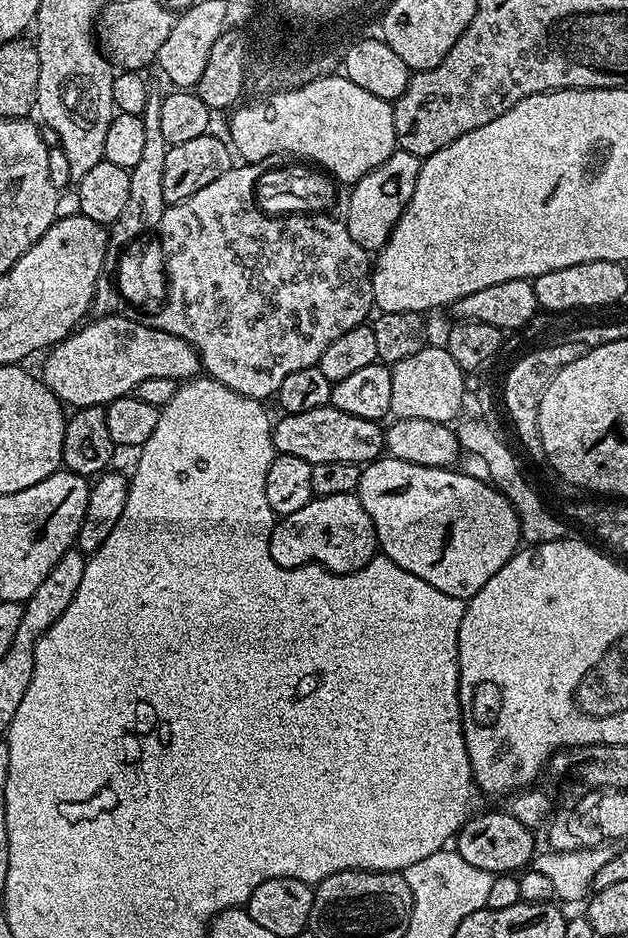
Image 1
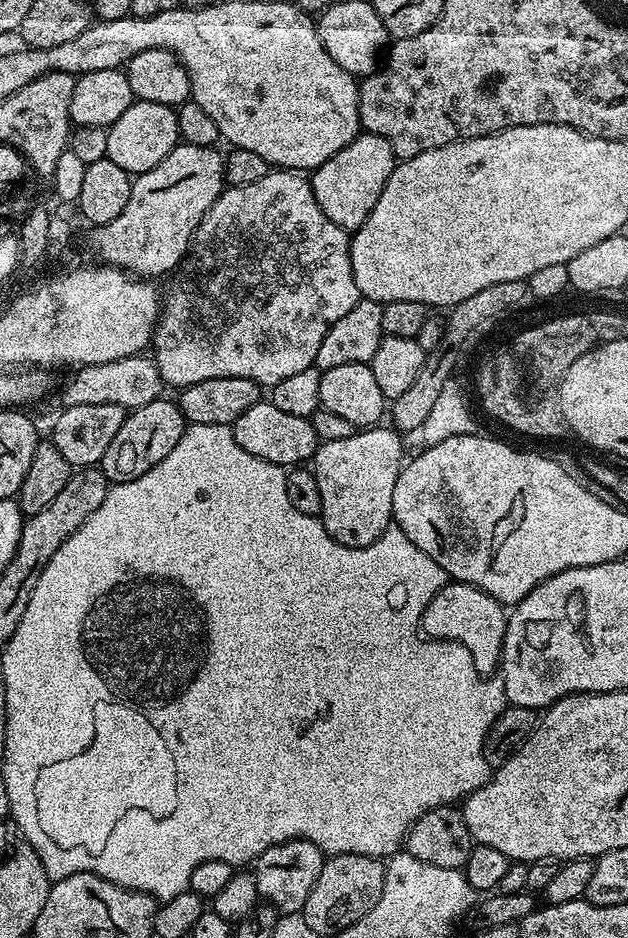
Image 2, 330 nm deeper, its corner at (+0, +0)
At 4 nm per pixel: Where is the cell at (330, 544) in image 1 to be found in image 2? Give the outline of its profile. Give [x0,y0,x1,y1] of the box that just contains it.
[310,427,405,548]

